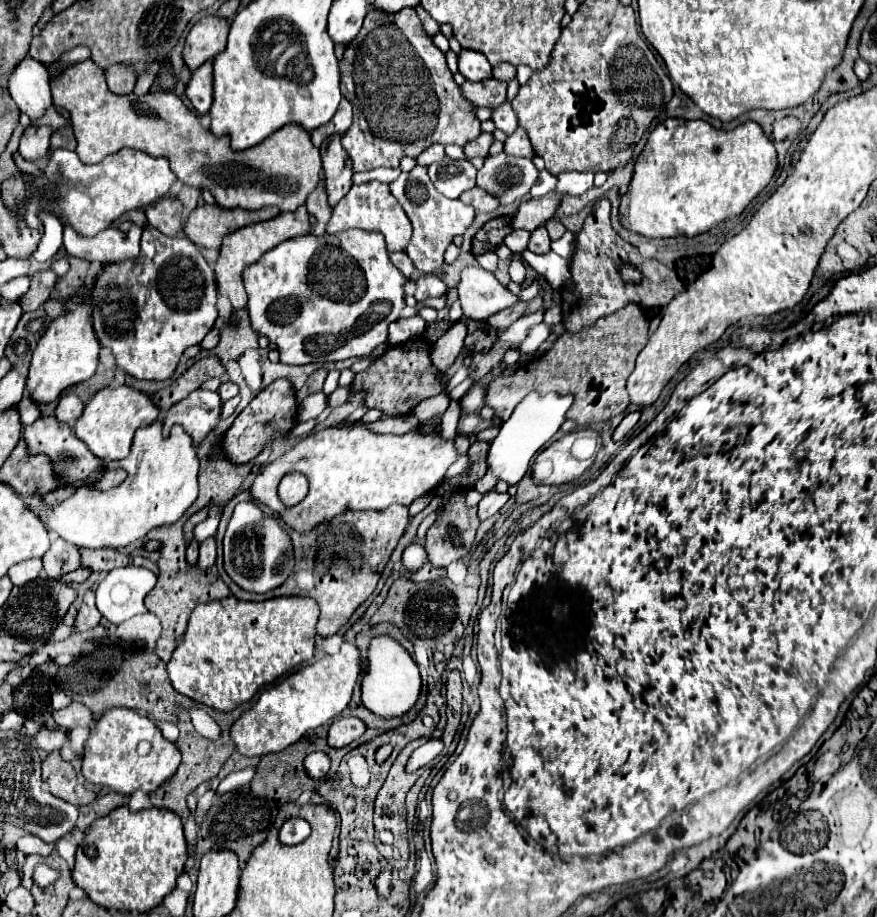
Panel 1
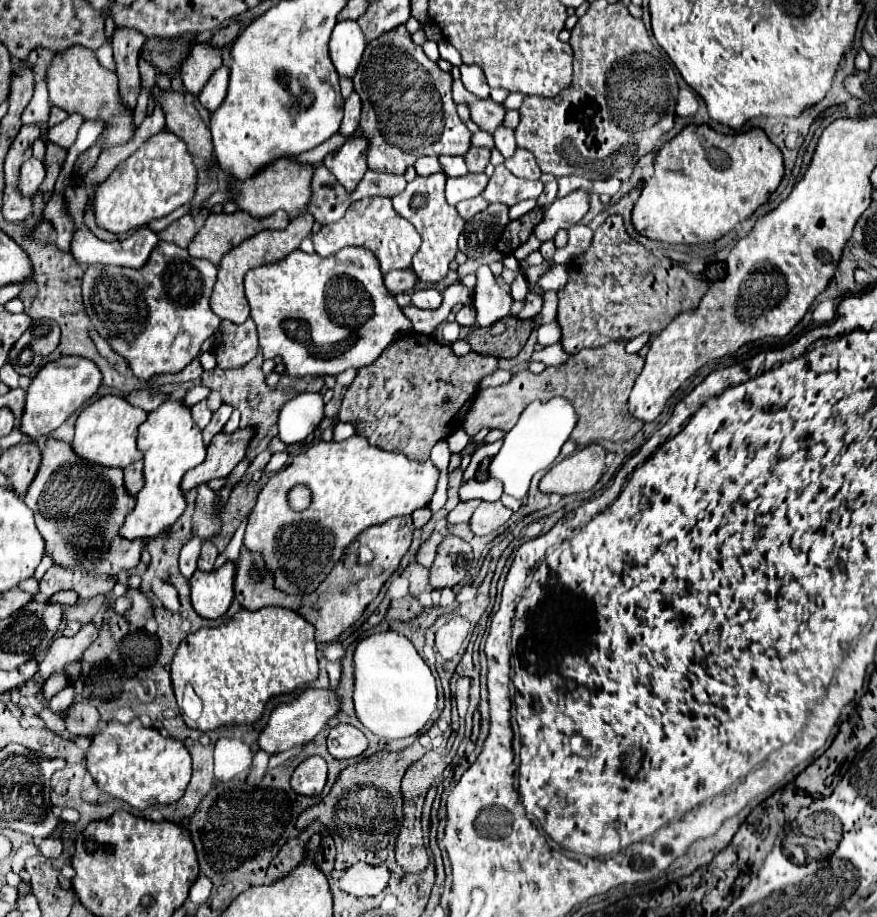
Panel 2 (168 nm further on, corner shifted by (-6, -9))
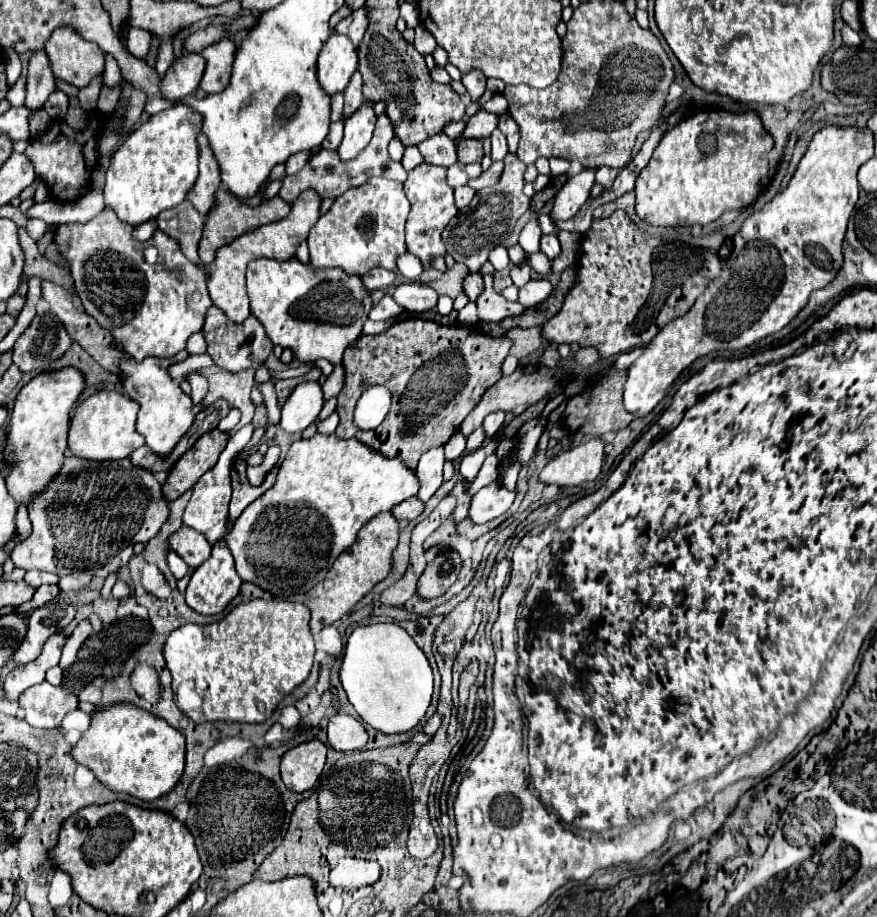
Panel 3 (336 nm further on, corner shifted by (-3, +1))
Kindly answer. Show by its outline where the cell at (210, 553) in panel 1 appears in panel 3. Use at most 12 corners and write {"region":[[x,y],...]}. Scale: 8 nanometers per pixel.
{"region":[[185,525],[169,535],[169,549],[193,569],[211,555],[211,545]]}

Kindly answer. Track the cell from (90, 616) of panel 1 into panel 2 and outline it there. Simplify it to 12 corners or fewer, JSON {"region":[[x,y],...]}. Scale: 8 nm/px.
{"region":[[84,625],[74,637],[56,637],[40,663],[42,677],[74,663],[100,629]]}

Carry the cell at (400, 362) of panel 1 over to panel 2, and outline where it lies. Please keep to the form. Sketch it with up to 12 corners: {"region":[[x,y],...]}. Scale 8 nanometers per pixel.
{"region":[[408,333],[358,371],[340,421],[426,461],[496,357]]}

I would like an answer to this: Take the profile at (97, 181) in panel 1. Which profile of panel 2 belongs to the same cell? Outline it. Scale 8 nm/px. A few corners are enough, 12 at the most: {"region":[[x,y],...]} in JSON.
{"region":[[160,131],[94,187],[124,235],[192,199],[186,143]]}

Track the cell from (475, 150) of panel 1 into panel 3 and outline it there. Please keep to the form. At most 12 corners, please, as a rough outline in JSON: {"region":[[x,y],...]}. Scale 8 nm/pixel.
{"region":[[461,139],[457,159],[461,163],[481,163],[483,143]]}

